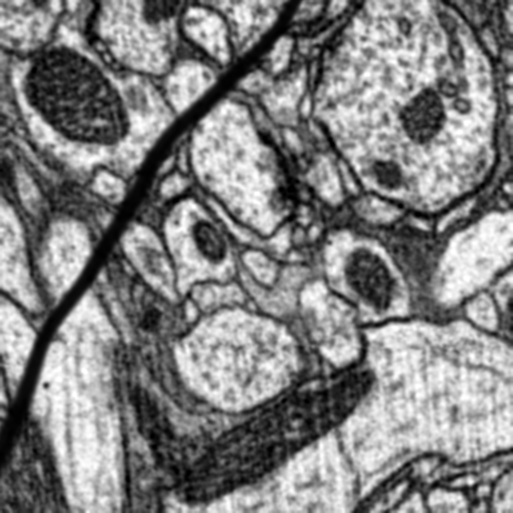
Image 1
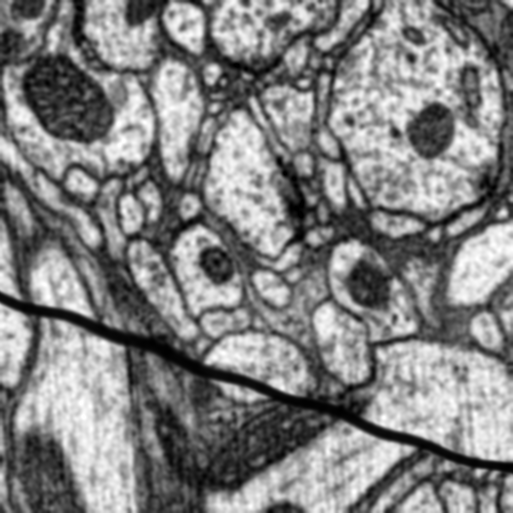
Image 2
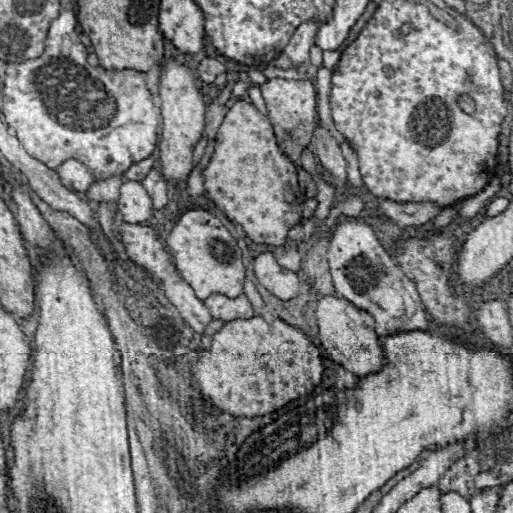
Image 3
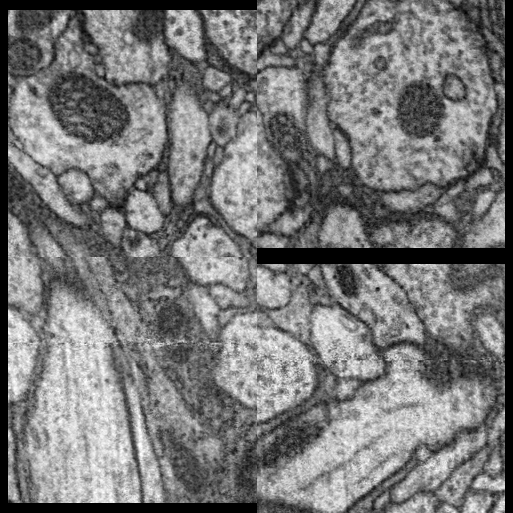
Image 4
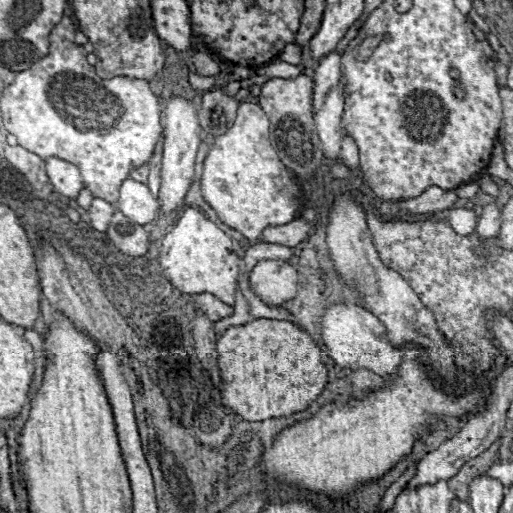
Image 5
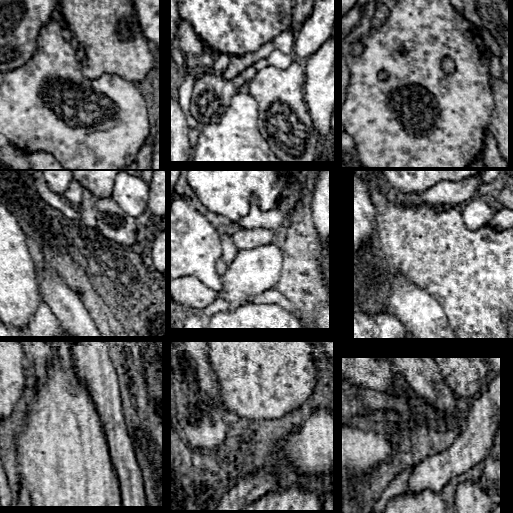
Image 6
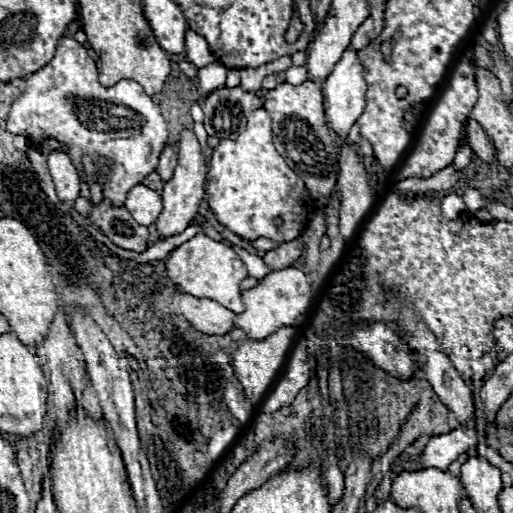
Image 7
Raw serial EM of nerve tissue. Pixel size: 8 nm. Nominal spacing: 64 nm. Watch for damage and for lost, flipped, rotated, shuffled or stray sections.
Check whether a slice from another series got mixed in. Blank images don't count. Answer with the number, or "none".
none

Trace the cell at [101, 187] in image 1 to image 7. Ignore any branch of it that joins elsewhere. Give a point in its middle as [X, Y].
[67, 180]

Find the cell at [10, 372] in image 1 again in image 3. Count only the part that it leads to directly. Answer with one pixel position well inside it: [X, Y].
[8, 349]

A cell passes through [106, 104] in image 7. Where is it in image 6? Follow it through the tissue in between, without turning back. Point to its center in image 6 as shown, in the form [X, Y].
[94, 128]

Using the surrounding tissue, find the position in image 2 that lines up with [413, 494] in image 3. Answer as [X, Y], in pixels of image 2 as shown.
[417, 482]

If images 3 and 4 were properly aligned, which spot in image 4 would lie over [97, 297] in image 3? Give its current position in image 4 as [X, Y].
[104, 287]

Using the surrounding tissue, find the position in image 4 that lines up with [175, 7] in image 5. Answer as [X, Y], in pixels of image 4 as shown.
[183, 17]

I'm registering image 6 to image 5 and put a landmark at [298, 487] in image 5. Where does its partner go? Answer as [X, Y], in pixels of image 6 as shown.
[288, 484]

